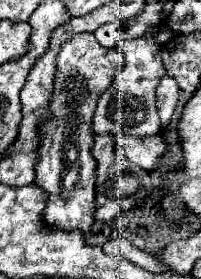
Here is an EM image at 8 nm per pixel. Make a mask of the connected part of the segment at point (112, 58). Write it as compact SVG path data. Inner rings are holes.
M76 33L72 35L60 49L56 57L56 75L54 75L54 89L52 97L48 99L48 117L40 121L40 153L36 153L36 177L34 185L42 187L48 193L48 205L44 209L44 221L58 229L80 229L88 231L94 225L92 213L96 211L96 161L90 153L94 131L92 131L92 117L96 111L98 97L114 83L116 73L124 65L124 57L118 49L102 47L94 33Z

